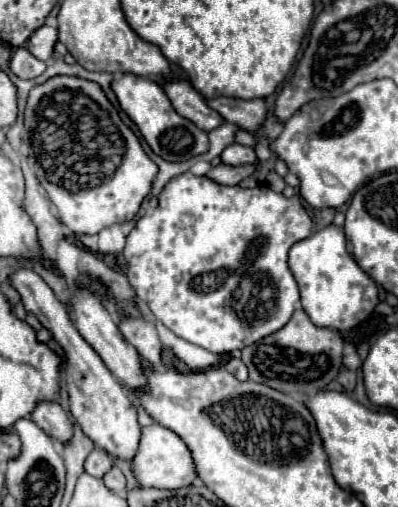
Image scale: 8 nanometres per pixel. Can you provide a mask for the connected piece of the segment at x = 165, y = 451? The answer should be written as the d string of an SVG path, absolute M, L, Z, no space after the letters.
M149 425L141 427L141 441L137 447L137 453L131 459L131 471L141 487L155 487L155 489L179 489L185 485L191 485L195 475L193 459L187 449L187 445L163 425Z

